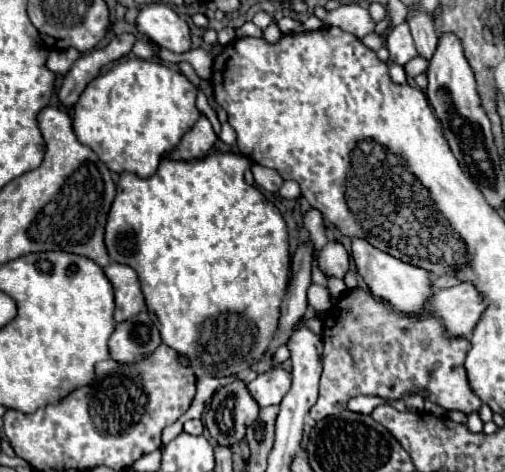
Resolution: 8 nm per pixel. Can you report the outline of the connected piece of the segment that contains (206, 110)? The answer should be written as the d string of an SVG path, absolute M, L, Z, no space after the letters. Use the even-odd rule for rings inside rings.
M198 90L198 102L196 102L196 106L198 106L198 110L210 120L214 132L220 134L220 122L218 122L218 118L216 118L216 112L208 106L208 98L206 98L206 94L204 94L202 90Z

